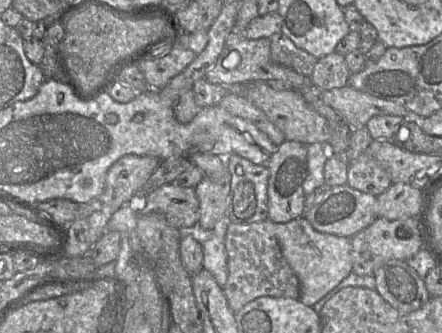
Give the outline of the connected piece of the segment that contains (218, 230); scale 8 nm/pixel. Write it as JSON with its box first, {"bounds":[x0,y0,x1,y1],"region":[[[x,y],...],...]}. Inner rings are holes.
{"bounds":[186,217,231,289],"region":[[[222,217],[213,229],[205,230],[197,224],[186,231],[202,245],[203,269],[213,275],[222,289],[228,278],[225,237],[231,223],[229,217]]]}

